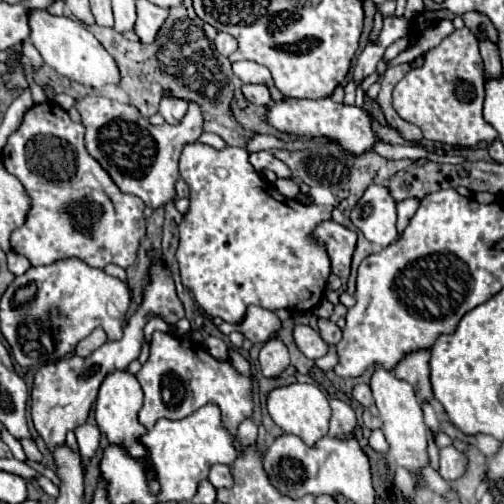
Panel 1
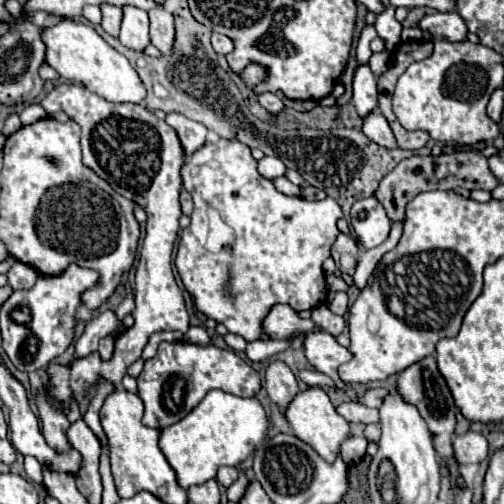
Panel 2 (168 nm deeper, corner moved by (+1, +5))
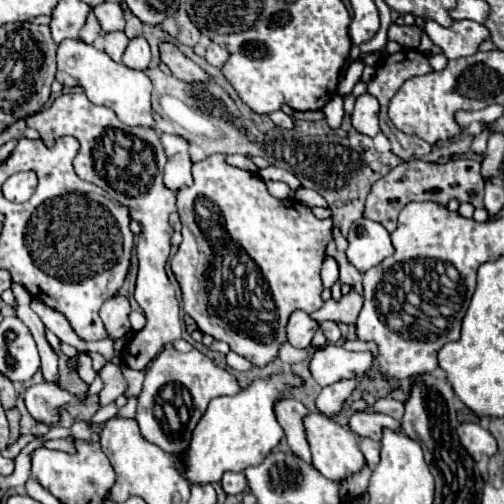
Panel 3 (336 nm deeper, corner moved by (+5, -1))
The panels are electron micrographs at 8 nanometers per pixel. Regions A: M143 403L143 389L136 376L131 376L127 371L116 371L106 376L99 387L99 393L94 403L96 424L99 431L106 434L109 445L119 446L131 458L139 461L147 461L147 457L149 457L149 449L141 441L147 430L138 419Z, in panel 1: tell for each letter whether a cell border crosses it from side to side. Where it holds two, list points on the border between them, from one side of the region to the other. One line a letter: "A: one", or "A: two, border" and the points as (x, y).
A: one

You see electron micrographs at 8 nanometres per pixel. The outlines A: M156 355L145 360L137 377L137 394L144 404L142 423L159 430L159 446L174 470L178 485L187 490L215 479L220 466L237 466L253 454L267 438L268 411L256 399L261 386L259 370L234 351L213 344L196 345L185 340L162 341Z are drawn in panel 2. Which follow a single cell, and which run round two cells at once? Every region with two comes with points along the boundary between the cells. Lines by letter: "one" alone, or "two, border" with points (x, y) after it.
A: two, border (255, 397), (242, 397), (225, 392), (219, 388), (213, 388), (184, 416), (159, 430)

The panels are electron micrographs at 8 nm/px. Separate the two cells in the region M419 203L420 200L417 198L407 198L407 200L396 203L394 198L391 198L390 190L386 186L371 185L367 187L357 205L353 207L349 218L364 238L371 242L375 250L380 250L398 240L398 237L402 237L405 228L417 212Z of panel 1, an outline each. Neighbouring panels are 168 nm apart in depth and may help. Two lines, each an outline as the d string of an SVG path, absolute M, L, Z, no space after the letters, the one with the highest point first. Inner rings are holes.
M386 186L367 187L349 218L375 250L385 248L398 240L396 202Z
M407 198L399 203L396 203L397 220L396 229L398 231L398 237L402 237L405 228L407 228L408 223L411 218L417 212L419 208L420 200L417 198Z

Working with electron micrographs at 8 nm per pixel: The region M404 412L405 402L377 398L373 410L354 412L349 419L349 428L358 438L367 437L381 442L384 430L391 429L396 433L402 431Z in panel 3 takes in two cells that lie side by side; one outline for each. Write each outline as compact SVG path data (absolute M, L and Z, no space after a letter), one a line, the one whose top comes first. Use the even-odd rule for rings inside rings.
M377 398L375 405L373 405L373 412L388 415L396 420L402 420L405 412L405 402L391 398Z
M373 410L354 412L349 420L349 428L358 438L367 437L381 442L384 430L391 429L396 433L402 431L401 420Z

